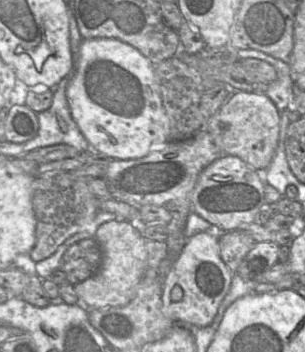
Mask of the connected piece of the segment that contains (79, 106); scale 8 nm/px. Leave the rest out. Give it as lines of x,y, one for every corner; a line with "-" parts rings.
115,38
83,39
74,77
66,97
72,118
90,144
90,148
110,159
128,160
146,156
167,143
170,121
163,107
155,65
132,45

